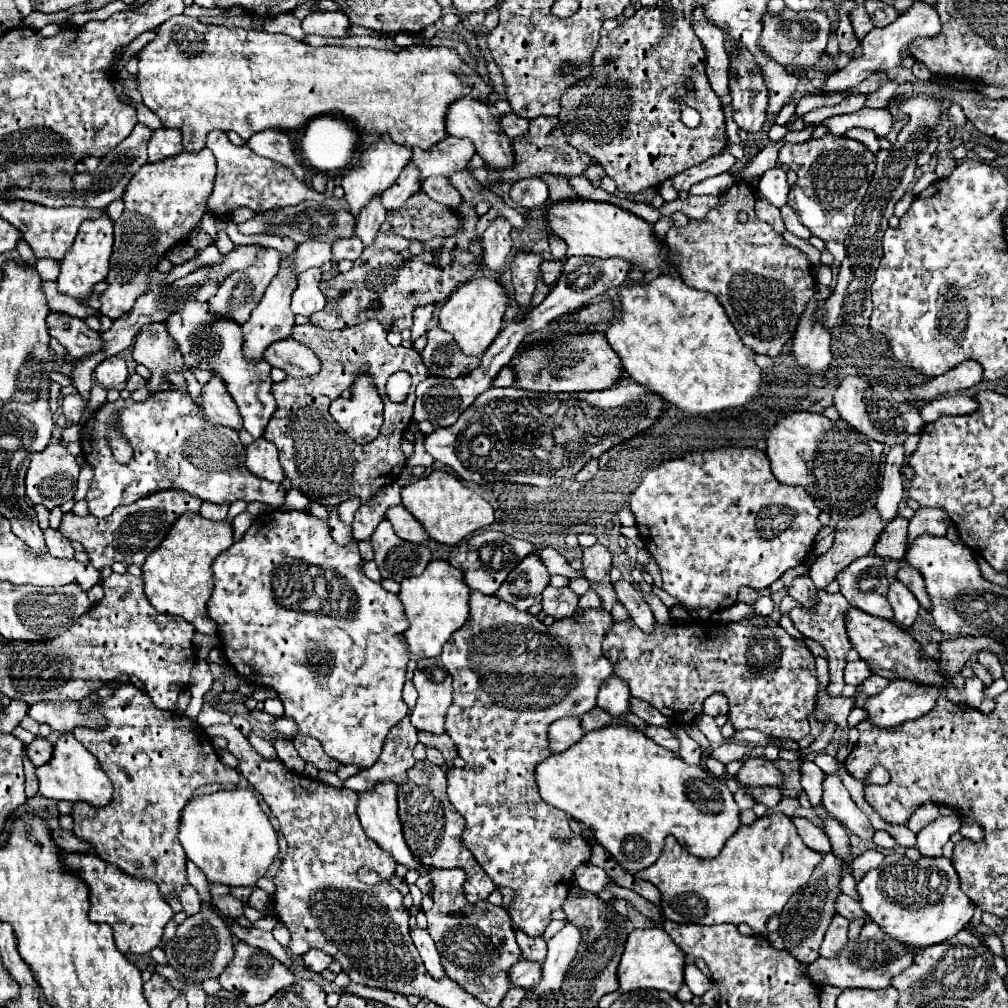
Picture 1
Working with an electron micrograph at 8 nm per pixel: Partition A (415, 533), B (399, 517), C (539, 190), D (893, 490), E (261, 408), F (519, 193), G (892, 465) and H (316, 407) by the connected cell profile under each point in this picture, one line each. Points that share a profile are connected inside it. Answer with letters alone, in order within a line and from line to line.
A B
C F
D G
E
H

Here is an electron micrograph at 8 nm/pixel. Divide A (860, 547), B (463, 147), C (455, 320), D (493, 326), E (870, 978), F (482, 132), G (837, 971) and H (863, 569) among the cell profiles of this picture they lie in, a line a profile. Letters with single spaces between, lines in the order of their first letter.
A
B
C D
E G
F
H

